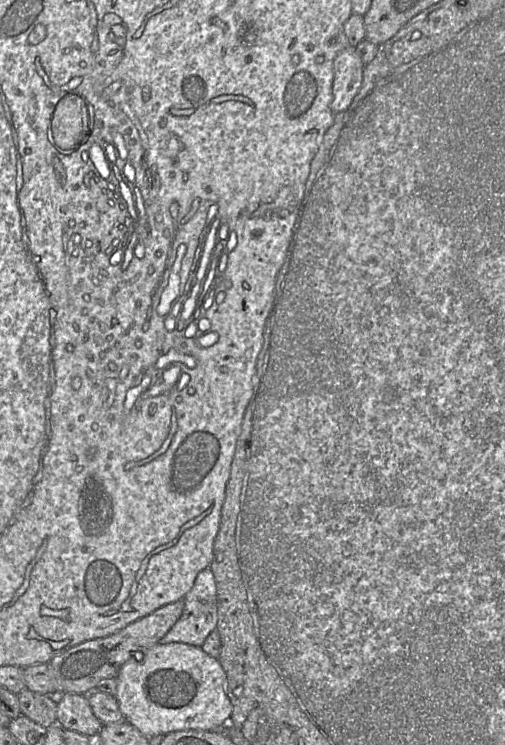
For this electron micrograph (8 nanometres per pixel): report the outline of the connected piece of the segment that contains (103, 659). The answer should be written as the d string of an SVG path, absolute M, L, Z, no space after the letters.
M183 600L164 605L115 634L84 641L52 658L48 664L59 683L59 694L89 694L96 690L96 686L101 680L116 678L120 668L131 657L134 655L142 657L141 651L159 643L160 639L180 618L183 608Z

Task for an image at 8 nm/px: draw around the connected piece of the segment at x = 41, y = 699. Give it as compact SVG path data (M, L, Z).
M28 688L17 694L22 715L45 728L57 723L57 697L34 692Z

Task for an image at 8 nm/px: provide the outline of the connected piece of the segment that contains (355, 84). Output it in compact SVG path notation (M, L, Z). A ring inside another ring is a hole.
M348 46L340 51L333 61L333 84L331 109L334 113L350 108L363 81L364 63L355 47Z

